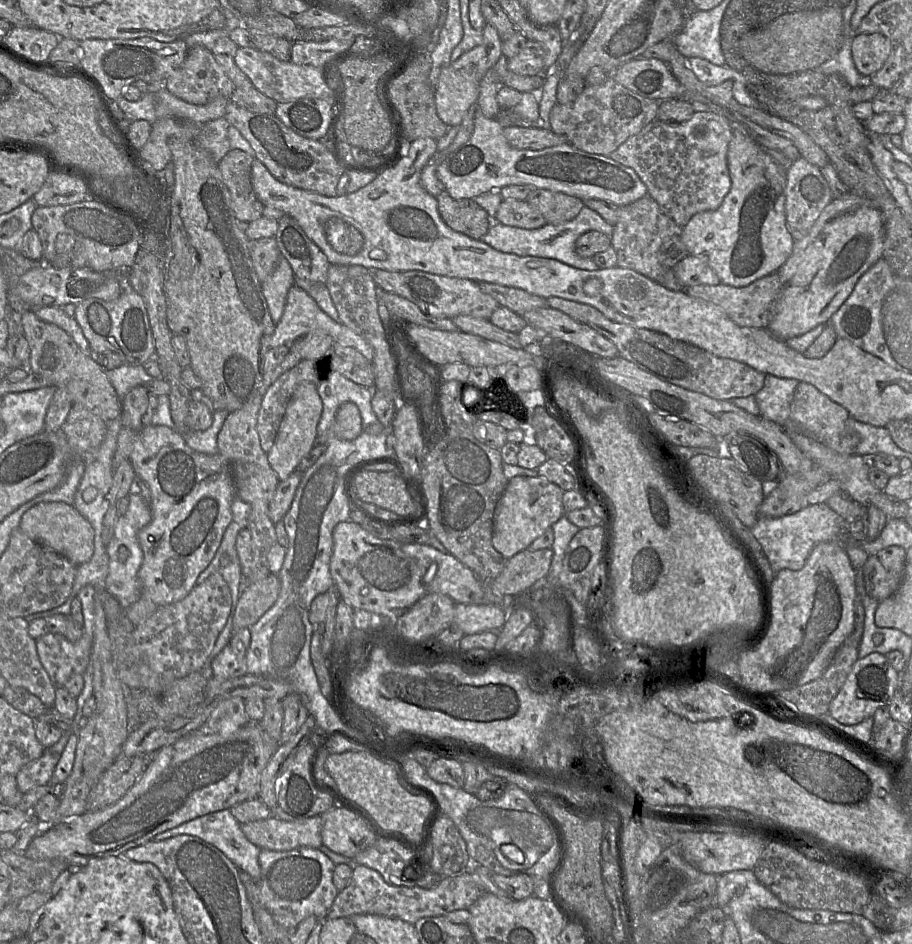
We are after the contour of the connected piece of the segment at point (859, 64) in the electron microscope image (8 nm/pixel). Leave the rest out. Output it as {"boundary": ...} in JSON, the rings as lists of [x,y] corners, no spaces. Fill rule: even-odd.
{"boundary":[[[880,33],[855,34],[851,41],[852,58],[858,72],[871,76],[879,71],[891,51],[887,37]]]}

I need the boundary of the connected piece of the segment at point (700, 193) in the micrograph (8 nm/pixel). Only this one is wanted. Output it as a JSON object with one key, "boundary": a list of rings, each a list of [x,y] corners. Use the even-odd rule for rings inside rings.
{"boundary":[[[695,112],[692,117],[679,124],[667,124],[658,119],[649,123],[638,134],[628,138],[610,158],[632,168],[647,187],[650,195],[663,213],[680,227],[684,227],[697,213],[718,209],[731,188],[727,165],[727,152],[733,135],[731,124],[714,112]]]}

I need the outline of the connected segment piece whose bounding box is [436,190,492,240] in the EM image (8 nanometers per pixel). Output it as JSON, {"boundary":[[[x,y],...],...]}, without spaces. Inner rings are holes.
{"boundary":[[[446,190],[436,198],[438,212],[449,228],[475,240],[487,234],[492,218],[473,199],[455,200]]]}

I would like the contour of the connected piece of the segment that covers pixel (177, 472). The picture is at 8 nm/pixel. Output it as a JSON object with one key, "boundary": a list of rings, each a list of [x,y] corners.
{"boundary":[[[147,425],[139,431],[122,427],[114,455],[114,469],[128,459],[136,476],[148,485],[151,492],[152,519],[138,533],[143,561],[138,571],[139,599],[125,610],[134,627],[151,616],[158,607],[184,599],[196,585],[197,578],[210,564],[232,521],[231,503],[236,497],[229,463],[219,454],[204,454],[190,448],[184,434],[165,425]]]}

